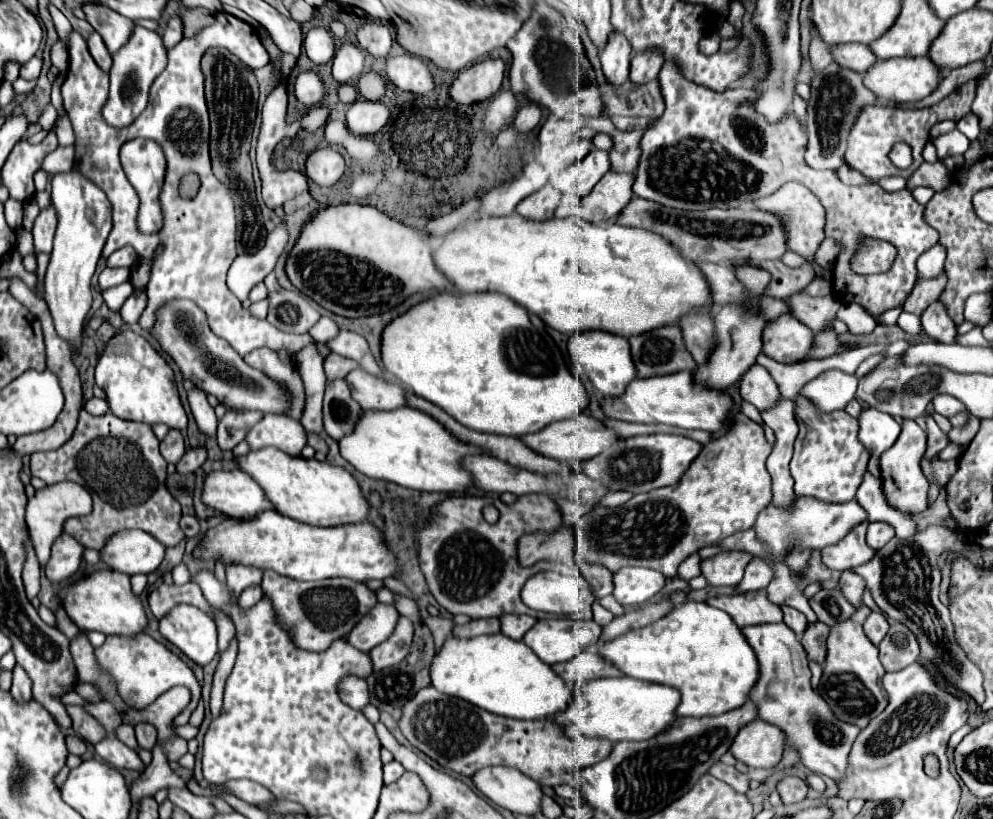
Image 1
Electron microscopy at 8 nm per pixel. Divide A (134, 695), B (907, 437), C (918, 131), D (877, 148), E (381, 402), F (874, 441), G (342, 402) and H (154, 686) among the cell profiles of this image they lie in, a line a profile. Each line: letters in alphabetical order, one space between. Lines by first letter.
A H
B
C D
E
F
G

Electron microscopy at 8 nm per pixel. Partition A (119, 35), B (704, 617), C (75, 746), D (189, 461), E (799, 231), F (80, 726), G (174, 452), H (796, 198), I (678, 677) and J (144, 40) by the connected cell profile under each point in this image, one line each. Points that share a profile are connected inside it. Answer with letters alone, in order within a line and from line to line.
A
B I
C
D
E H
F
G
J

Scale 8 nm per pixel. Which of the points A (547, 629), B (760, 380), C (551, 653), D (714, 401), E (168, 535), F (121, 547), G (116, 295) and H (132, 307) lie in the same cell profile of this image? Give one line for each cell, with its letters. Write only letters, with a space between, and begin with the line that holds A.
A C
B
D
E
F
G
H

